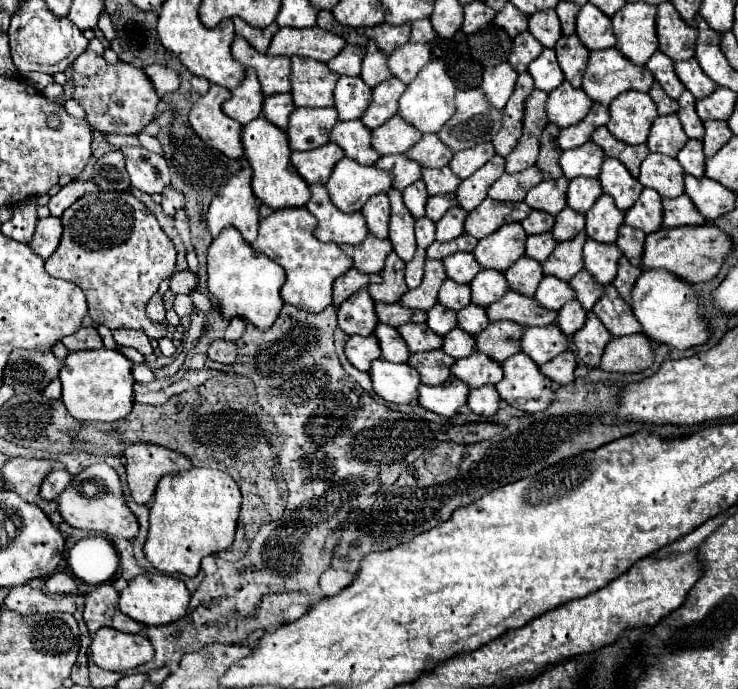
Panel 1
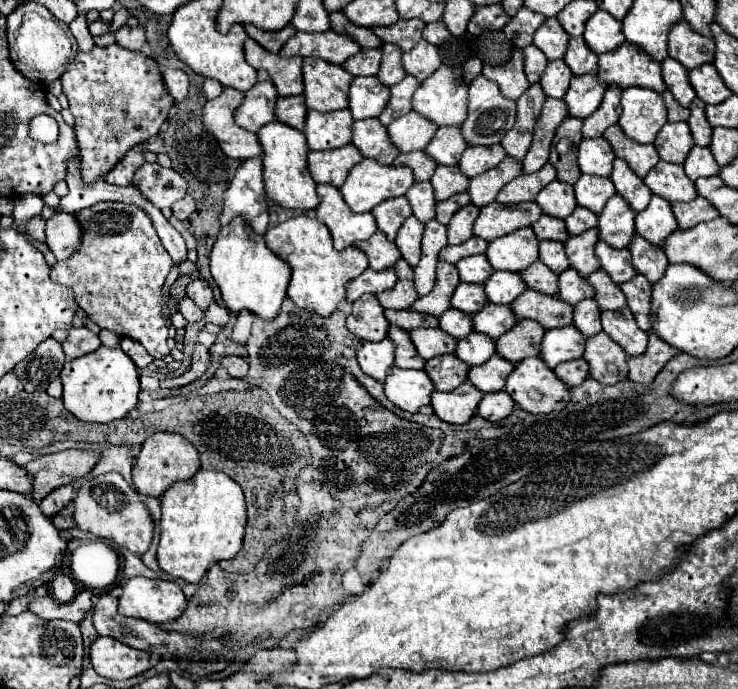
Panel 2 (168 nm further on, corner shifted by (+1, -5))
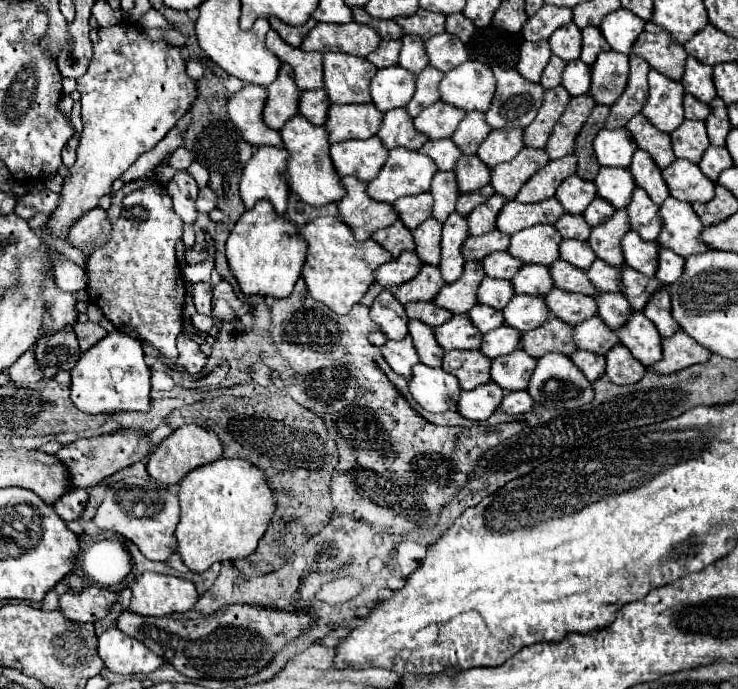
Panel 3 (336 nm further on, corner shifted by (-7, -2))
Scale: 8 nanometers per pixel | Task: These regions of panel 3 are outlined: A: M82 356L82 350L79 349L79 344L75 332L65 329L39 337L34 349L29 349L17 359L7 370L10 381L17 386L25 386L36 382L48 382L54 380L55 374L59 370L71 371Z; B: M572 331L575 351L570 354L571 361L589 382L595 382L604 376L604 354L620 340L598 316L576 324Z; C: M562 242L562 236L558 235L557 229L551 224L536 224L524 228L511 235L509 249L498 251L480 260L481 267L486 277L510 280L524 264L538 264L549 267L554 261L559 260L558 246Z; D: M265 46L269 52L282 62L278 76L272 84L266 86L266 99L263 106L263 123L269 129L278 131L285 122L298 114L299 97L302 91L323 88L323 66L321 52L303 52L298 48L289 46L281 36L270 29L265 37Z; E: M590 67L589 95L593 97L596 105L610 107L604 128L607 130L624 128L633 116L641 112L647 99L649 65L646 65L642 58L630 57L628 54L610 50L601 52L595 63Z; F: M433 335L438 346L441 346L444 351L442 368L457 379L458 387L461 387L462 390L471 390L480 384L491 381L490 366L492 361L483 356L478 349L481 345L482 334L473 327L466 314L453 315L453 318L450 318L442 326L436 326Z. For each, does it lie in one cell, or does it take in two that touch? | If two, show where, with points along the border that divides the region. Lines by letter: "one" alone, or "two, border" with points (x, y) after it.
A: two, border (34, 349), (34, 359), (41, 371), (42, 380)
B: two, border (575, 349), (583, 349), (603, 355)
C: two, border (505, 251), (508, 251), (523, 265)
D: two, border (282, 63), (284, 62), (289, 67), (293, 75), (293, 81), (301, 91)
E: two, border (630, 57), (624, 89), (609, 106)
F: two, border (477, 349), (449, 349), (444, 351)

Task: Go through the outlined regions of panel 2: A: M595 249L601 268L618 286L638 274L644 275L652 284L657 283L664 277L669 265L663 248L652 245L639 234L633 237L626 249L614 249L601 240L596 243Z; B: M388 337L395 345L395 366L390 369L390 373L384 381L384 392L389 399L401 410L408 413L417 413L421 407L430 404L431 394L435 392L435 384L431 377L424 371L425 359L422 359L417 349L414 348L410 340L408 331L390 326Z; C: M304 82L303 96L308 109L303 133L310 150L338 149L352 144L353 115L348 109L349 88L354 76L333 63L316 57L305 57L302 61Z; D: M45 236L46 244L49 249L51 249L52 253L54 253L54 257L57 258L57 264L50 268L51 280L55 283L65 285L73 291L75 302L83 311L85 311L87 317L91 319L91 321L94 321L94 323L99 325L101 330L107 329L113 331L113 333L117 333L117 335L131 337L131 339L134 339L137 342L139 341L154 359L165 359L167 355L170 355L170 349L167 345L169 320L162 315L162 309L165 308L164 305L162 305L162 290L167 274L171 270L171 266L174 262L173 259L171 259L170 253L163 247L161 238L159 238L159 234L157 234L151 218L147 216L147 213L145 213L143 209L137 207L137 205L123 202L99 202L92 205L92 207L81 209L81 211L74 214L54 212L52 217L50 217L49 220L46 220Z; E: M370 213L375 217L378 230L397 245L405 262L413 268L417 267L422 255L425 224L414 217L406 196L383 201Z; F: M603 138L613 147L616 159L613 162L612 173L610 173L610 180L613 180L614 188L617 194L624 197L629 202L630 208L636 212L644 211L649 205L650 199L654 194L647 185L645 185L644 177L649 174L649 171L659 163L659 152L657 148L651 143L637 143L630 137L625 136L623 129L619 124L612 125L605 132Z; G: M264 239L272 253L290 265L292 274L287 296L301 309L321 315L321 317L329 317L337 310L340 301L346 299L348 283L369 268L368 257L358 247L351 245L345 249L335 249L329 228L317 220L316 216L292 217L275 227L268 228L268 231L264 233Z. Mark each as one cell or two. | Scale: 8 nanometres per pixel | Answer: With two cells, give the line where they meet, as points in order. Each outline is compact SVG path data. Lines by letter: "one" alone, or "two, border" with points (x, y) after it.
A: two, border (628, 247), (633, 268), (638, 273)
B: two, border (395, 366), (409, 368), (423, 370)
C: two, border (347, 108), (332, 111), (308, 110)
D: two, border (74, 214), (81, 227), (80, 246), (75, 252), (57, 262)
E: two, border (411, 213), (396, 232), (394, 240)
F: two, border (616, 158), (622, 158), (630, 168), (643, 178)
G: one

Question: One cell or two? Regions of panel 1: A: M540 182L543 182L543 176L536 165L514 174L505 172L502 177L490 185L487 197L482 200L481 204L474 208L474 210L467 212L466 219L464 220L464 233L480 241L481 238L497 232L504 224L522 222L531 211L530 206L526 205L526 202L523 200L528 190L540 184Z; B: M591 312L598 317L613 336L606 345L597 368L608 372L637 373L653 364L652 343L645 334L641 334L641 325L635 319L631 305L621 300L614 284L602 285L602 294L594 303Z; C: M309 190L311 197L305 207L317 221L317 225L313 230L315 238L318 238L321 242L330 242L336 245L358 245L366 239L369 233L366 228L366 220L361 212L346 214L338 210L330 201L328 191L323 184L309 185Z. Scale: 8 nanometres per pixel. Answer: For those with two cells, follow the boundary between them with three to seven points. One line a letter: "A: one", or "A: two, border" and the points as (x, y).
A: two, border (487, 197), (492, 197), (498, 201), (523, 201)
B: two, border (640, 332), (615, 335), (613, 337)
C: one

